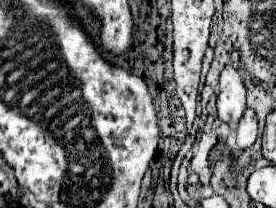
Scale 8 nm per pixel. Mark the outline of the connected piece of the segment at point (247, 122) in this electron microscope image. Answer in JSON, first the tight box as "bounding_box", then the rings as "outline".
{"bounding_box":[237,108,257,150],"outline":[[[247,108],[243,112],[243,118],[239,122],[239,128],[237,128],[237,146],[241,150],[253,146],[253,142],[257,140],[257,116],[251,108]]]}

